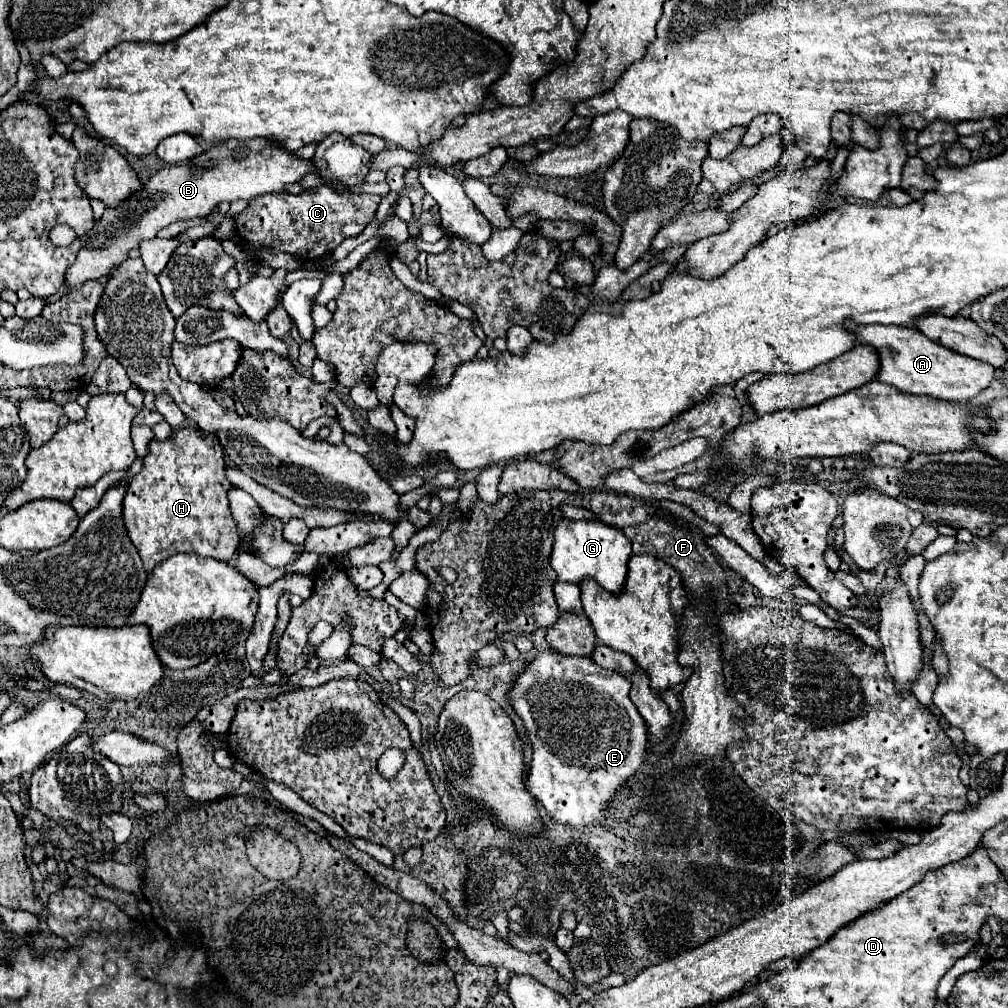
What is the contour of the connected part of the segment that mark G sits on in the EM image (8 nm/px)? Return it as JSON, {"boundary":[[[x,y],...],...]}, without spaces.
{"boundary":[[[562,518],[554,530],[554,548],[550,564],[558,574],[558,580],[580,584],[584,578],[594,578],[602,588],[610,592],[620,592],[624,586],[628,560],[632,556],[630,540],[620,528],[608,526],[598,518],[592,520],[568,520]]]}

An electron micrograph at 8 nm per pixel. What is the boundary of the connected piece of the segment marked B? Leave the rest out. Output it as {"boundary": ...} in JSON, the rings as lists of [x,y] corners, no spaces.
{"boundary":[[[228,140],[228,144],[212,146],[208,152],[188,160],[188,164],[176,164],[158,170],[150,182],[136,194],[132,194],[118,208],[106,208],[100,222],[82,236],[82,248],[76,262],[68,268],[66,280],[70,288],[108,276],[112,266],[122,264],[128,258],[128,250],[138,248],[146,238],[152,240],[170,222],[208,216],[220,202],[250,200],[264,192],[280,192],[286,184],[296,184],[300,178],[312,172],[310,160],[300,160],[284,148],[264,144],[264,140]]]}

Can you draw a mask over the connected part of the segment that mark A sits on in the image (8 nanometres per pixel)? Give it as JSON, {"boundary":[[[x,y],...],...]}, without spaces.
{"boundary":[[[848,322],[848,328],[852,328],[862,344],[870,344],[880,354],[880,372],[878,380],[896,386],[898,390],[904,390],[908,394],[924,394],[940,400],[952,400],[952,402],[970,402],[976,398],[994,378],[994,366],[974,360],[968,356],[962,356],[958,352],[952,352],[928,336],[924,336],[916,328],[908,326],[882,326],[882,324],[870,324],[870,326],[856,326]]]}

